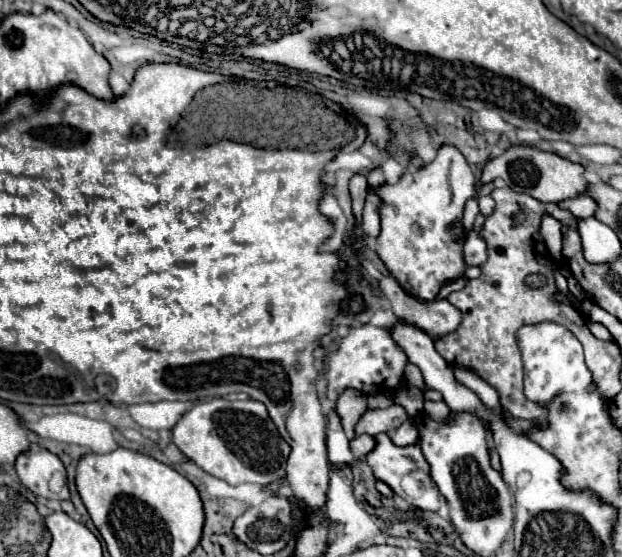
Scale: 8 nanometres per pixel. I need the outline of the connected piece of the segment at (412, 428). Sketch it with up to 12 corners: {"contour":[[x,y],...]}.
{"contour":[[413,419],[391,433],[395,445],[411,445],[419,439]]}

